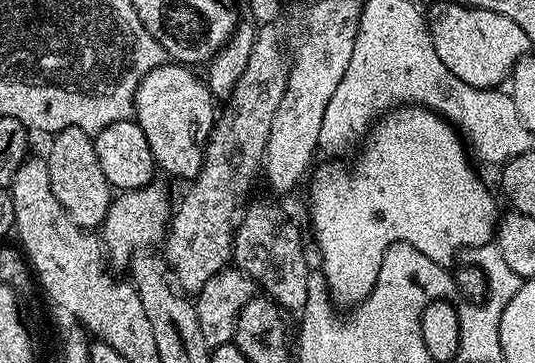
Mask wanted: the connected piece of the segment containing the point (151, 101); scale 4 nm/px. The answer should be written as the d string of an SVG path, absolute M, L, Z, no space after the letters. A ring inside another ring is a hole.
M166 62L155 70L151 70L139 82L137 93L133 99L133 110L135 119L147 134L147 146L151 146L154 165L165 172L170 172L173 176L178 176L184 182L191 182L199 174L199 170L205 161L205 143L209 141L209 135L213 129L215 119L215 108L213 104L215 98L209 92L208 83L196 76L192 67L178 64L176 62Z

